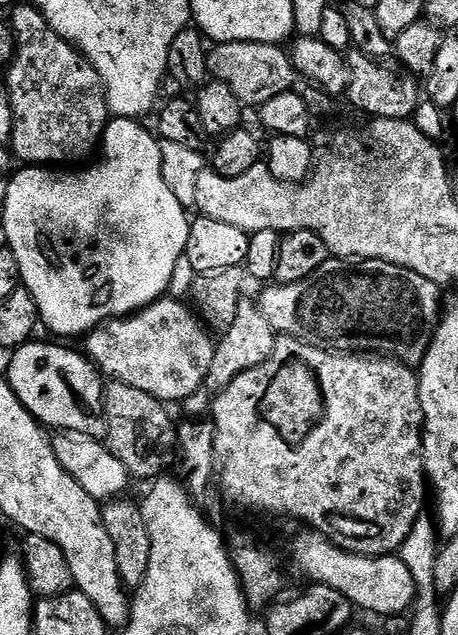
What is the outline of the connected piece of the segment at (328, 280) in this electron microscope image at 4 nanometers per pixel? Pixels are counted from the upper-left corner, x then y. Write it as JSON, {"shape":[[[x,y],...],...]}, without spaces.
{"shape":[[[329,260],[313,272],[305,280],[297,280],[293,284],[271,284],[266,287],[257,301],[265,320],[269,320],[276,335],[285,338],[296,338],[306,342],[308,346],[321,346],[324,350],[341,354],[363,354],[386,356],[404,366],[417,368],[423,362],[427,344],[439,324],[438,282],[425,280],[425,276],[417,276],[417,272],[409,272],[409,268],[401,268],[397,264],[389,264],[385,260]]]}

